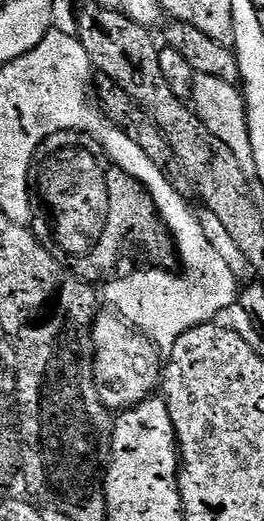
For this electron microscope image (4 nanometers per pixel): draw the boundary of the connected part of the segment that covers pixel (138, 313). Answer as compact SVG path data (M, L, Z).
M121 129L114 145L105 143L106 141L102 142L101 146L113 164L139 180L151 195L157 214L174 241L179 264L182 263L182 275L170 273L171 270L160 267L144 267L141 268L142 271L136 271L112 283L107 282L104 297L116 307L115 312L131 328L145 334L157 346L169 347L180 335L198 325L213 322L222 309L236 303L240 292L239 278L205 236L195 210L191 209L175 188L177 186L140 147L136 138Z

